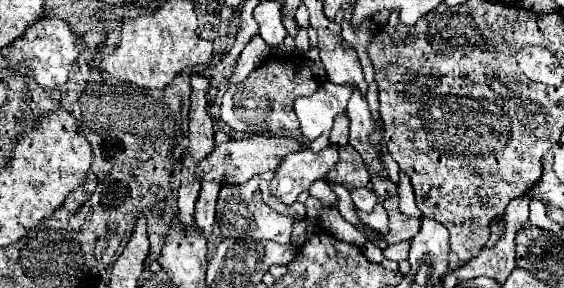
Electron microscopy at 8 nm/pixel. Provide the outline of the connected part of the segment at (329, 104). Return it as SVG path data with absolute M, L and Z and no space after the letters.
M319 82L313 96L297 98L295 112L301 122L301 132L307 142L319 138L323 132L331 130L337 114L345 112L351 98L351 86L337 86L331 82Z

